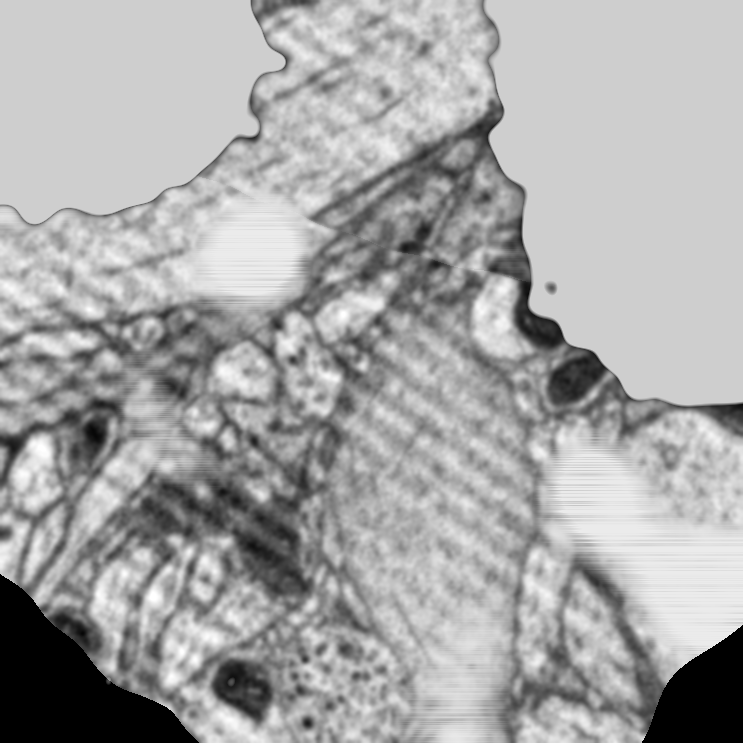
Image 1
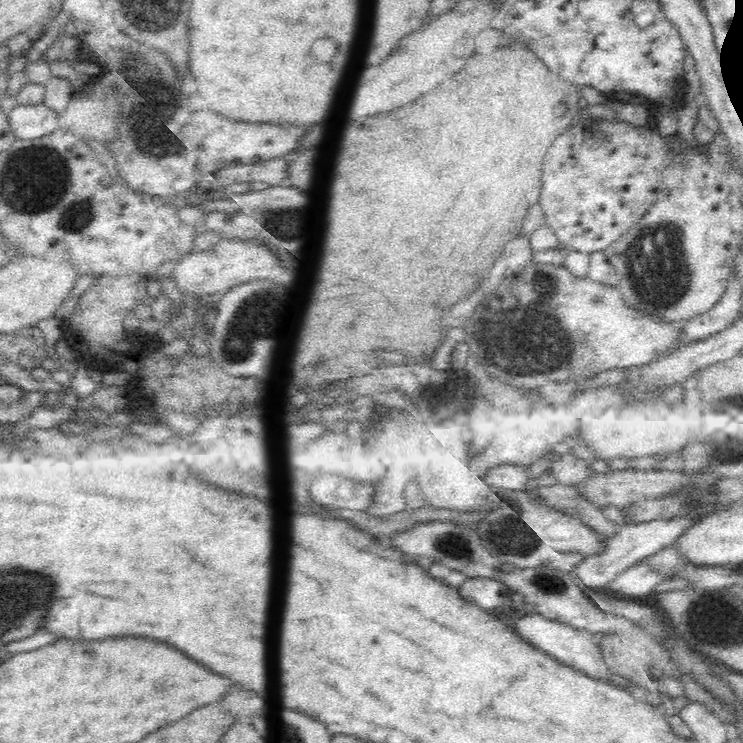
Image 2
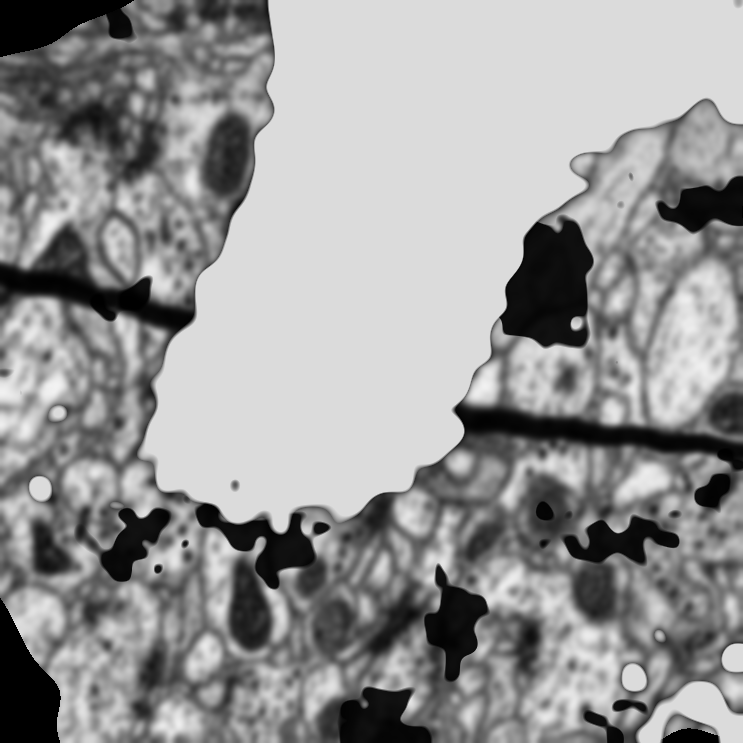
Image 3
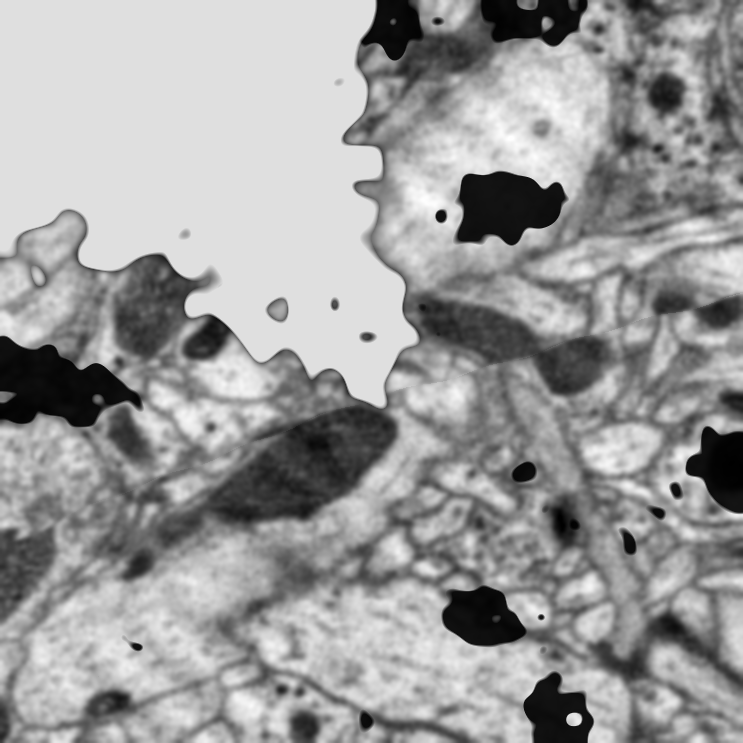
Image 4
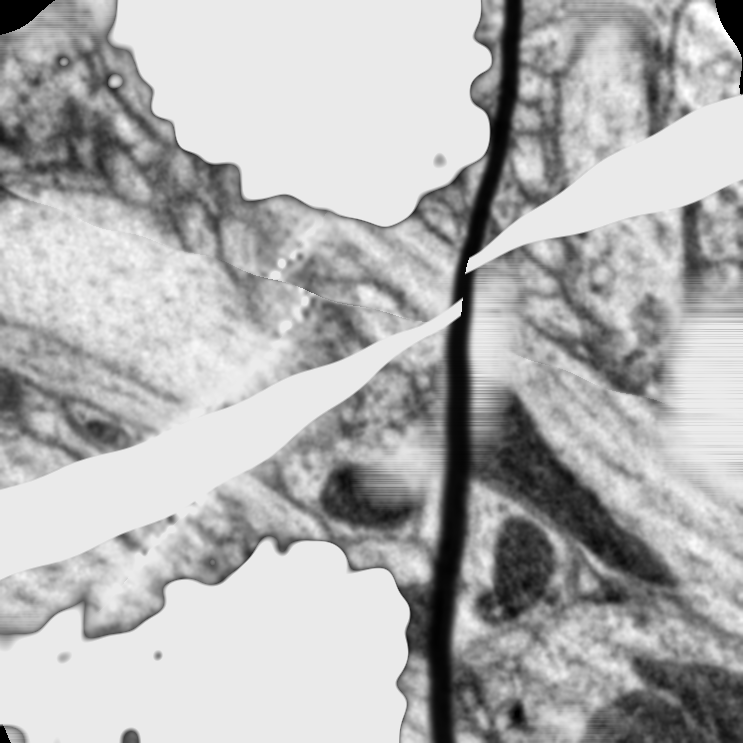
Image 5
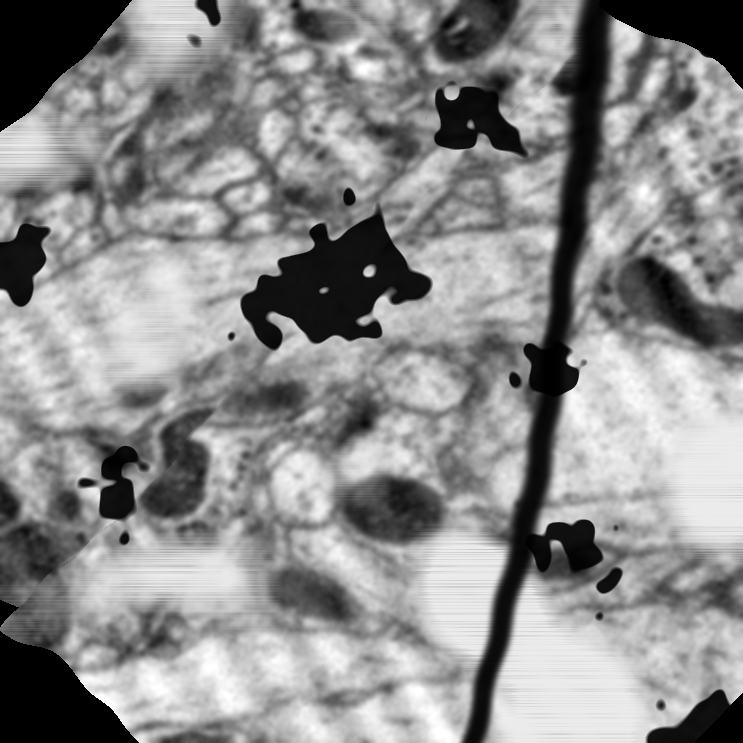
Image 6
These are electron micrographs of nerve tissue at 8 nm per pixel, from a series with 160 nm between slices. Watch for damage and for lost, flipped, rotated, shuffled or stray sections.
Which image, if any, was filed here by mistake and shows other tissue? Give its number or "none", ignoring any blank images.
3

